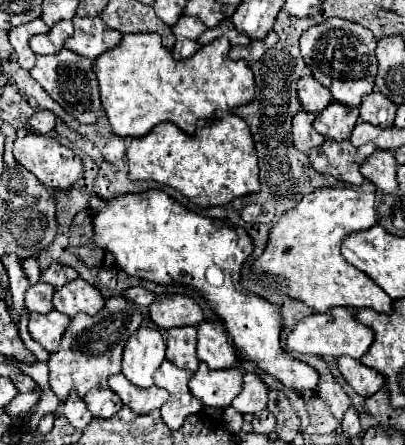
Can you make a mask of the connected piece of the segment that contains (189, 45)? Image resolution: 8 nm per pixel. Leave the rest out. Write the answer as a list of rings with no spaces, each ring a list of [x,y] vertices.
[[[182,16],[174,26],[172,32],[176,36],[176,44],[172,48],[172,54],[176,60],[182,60],[194,55],[198,50],[198,36],[206,30],[206,26],[192,16]]]

